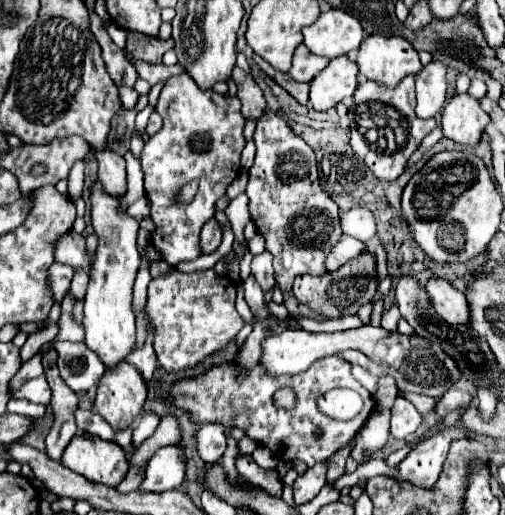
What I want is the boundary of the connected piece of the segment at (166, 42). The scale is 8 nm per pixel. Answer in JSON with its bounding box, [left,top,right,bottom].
[126,31,174,63]

